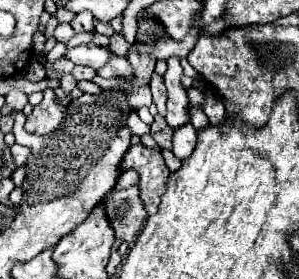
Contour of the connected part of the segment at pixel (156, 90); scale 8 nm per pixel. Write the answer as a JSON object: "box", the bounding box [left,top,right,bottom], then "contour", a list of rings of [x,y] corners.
{"box":[149,73,167,115],"contour":[[[153,73],[153,75],[151,75],[151,83],[149,83],[149,87],[151,87],[151,93],[153,93],[153,101],[155,101],[157,109],[159,109],[159,113],[161,113],[161,115],[165,115],[167,89],[165,89],[163,77],[161,77],[161,75],[157,75],[157,73]]]}

